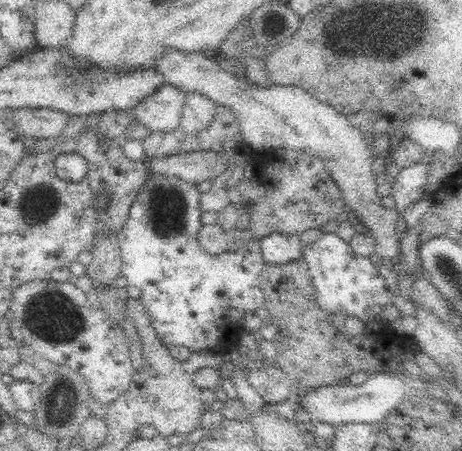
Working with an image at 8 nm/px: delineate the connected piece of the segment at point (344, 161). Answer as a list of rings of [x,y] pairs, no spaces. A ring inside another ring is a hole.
[[[172,49],[161,56],[156,68],[163,74],[165,83],[175,86],[183,93],[198,93],[217,105],[230,109],[235,115],[238,130],[242,133],[243,144],[253,154],[282,148],[319,156],[339,187],[347,209],[358,213],[357,226],[374,237],[375,254],[398,271],[401,216],[394,208],[386,209],[382,206],[381,198],[376,194],[371,152],[364,142],[367,129],[348,122],[344,115],[310,96],[301,86],[271,83],[268,87],[262,87],[250,82],[244,83],[235,73],[221,69],[218,58],[212,54]]]

